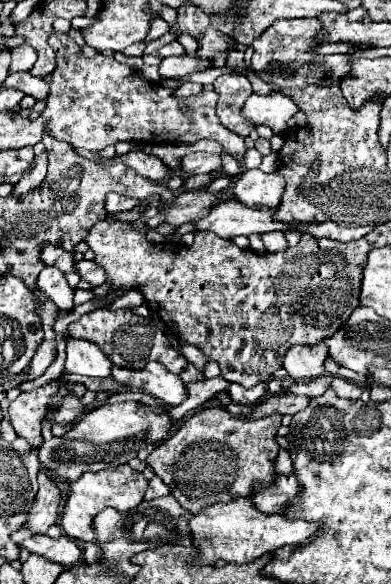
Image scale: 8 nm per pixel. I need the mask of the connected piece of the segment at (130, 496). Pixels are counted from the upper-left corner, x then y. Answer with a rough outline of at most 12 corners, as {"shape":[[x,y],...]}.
{"shape":[[130,465],[70,483],[60,525],[96,543],[92,519],[142,503],[148,481]]}

